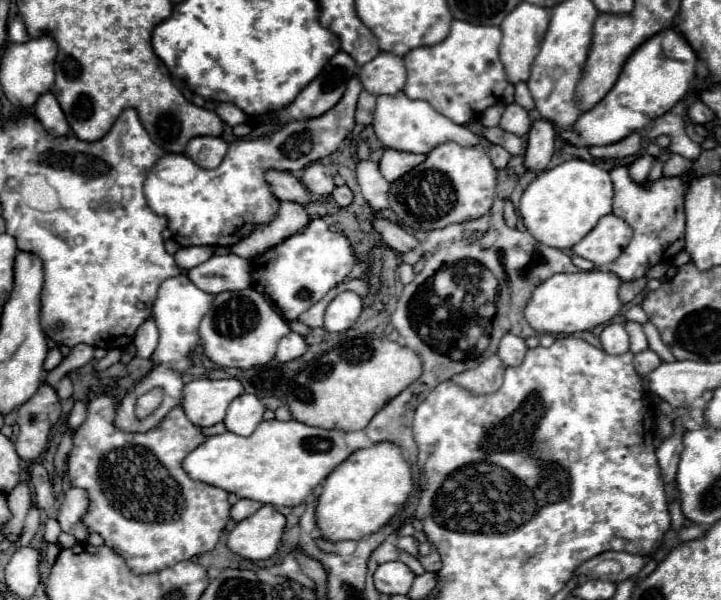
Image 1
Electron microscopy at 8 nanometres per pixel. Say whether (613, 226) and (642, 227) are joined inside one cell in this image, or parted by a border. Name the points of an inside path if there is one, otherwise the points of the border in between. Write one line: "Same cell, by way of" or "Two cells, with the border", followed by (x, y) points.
Two cells, with the border (603, 269), (604, 266), (609, 265), (611, 261), (615, 261), (621, 255), (623, 249), (629, 244), (633, 236), (633, 230), (629, 223), (612, 212)

